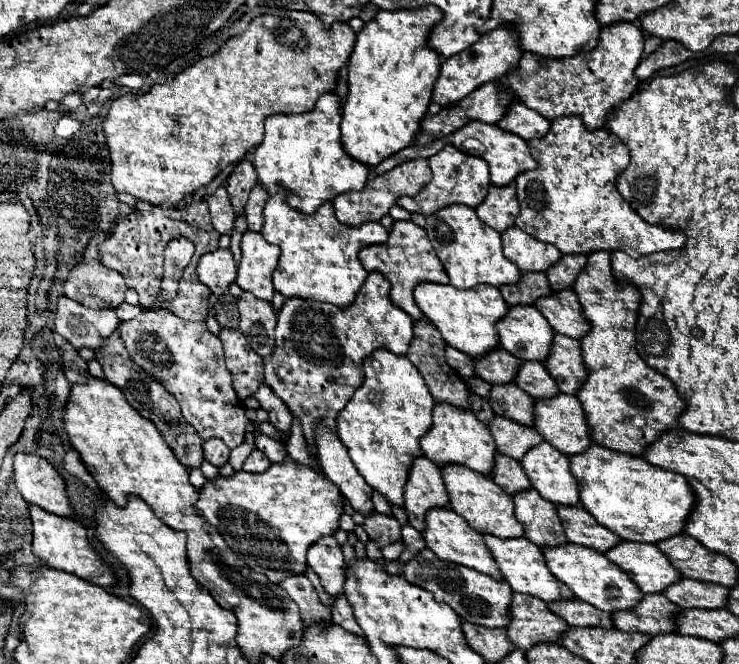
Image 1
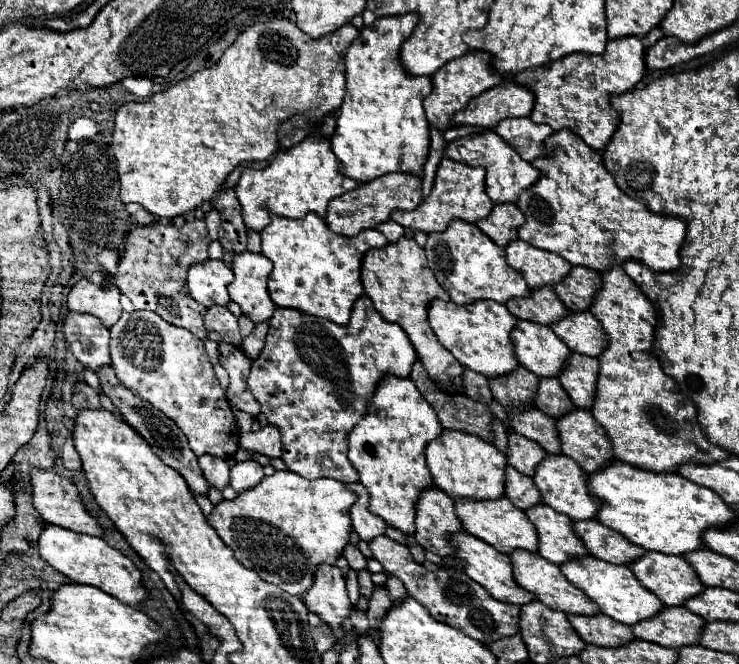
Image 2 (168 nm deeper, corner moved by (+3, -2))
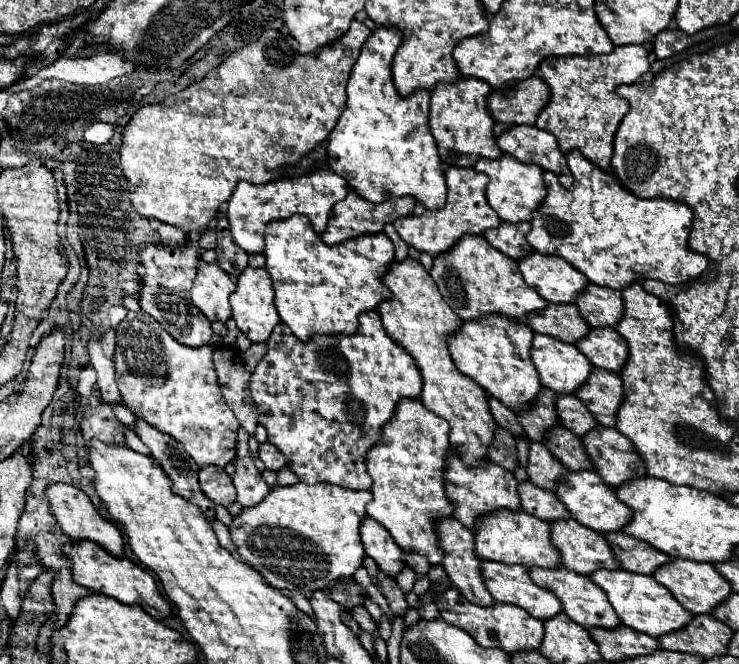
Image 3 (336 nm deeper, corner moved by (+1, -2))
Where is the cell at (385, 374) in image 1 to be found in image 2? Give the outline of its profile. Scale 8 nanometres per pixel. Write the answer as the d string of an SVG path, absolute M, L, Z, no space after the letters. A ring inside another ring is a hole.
M386 376L372 396L368 414L350 432L348 458L360 474L360 482L370 494L370 512L386 520L388 526L414 534L416 502L430 488L432 476L426 466L424 450L442 432L440 420L410 378Z

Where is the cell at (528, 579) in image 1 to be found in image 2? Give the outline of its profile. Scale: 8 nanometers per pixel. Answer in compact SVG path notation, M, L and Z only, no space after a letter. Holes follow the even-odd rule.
M514 550L514 554L510 554L510 558L512 558L516 582L522 588L528 588L542 604L546 604L550 608L556 608L556 610L560 610L564 614L580 614L580 616L600 614L600 610L596 610L596 602L592 602L582 590L572 586L572 582L568 582L568 578L560 572L560 568L556 564L544 560L540 554Z

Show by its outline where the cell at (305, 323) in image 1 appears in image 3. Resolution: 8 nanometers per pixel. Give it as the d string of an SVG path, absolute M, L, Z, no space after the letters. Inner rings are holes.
M370 310L370 312L360 314L360 326L358 326L356 334L352 334L352 336L344 336L344 334L330 334L330 336L328 336L328 334L314 334L314 336L310 336L308 342L298 340L298 338L292 334L292 330L290 330L284 322L280 322L280 324L272 330L272 334L270 334L266 346L268 346L266 356L260 360L260 364L258 364L256 370L252 372L250 394L252 394L252 400L254 400L256 406L258 406L258 414L260 414L260 416L258 416L258 422L260 422L262 426L266 426L266 430L268 430L268 440L270 440L274 446L278 446L280 452L286 456L288 468L290 468L290 470L298 476L298 480L304 482L304 484L330 482L330 484L338 484L338 486L350 488L350 490L370 490L372 478L366 474L366 464L364 464L364 454L366 454L366 450L378 440L380 428L390 420L390 416L392 416L392 412L394 412L398 400L402 400L402 398L420 398L422 376L420 376L420 372L418 372L418 366L416 366L414 358L412 358L410 354L406 354L406 350L386 334L386 330L384 330L384 326L382 326L382 320L380 320L380 314L378 314L376 310Z

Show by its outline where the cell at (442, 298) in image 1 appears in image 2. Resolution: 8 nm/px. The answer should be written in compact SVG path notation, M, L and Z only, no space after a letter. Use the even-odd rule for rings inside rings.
M434 300L428 308L428 318L430 318L430 326L432 326L436 338L462 366L466 366L486 378L506 376L520 366L520 362L514 354L512 338L510 338L512 330L518 324L518 318L514 318L504 304L498 304L492 300L482 300L482 302L474 302L470 306L456 306L454 302Z

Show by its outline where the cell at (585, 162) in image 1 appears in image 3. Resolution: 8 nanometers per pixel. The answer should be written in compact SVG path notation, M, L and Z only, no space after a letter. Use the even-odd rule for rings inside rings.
M570 150L566 154L566 160L570 164L574 184L572 188L564 188L554 172L544 170L544 184L546 184L546 198L544 202L534 210L532 214L532 230L526 234L526 240L530 246L540 252L540 254L554 254L570 262L576 270L586 274L586 278L598 286L608 286L614 290L622 290L622 286L634 282L634 280L644 280L644 278L654 278L662 280L666 284L682 284L688 280L698 278L706 266L708 260L706 256L694 254L688 248L688 236L690 236L690 226L692 226L692 210L674 200L652 200L652 198L638 198L624 190L618 184L618 178L614 174L604 172L596 164L592 164L588 158L580 154L580 150Z

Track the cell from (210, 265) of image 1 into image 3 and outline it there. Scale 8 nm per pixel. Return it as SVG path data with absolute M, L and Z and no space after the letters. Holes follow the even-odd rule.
M202 262L198 266L198 274L190 290L190 298L194 306L198 306L210 322L212 320L226 322L232 316L228 296L234 290L236 290L236 282L232 280L230 274L224 274L224 270L216 264Z

